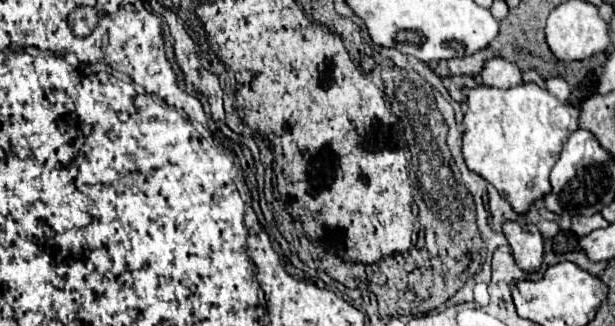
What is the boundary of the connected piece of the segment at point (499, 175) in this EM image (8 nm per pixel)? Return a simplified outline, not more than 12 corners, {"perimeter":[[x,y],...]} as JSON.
{"perimeter":[[536,82],[470,88],[464,160],[518,214],[580,110]]}

